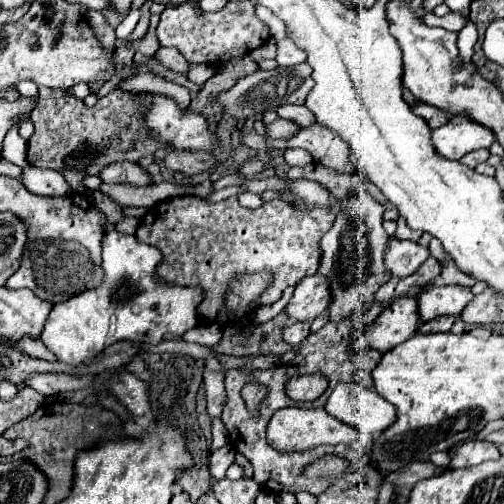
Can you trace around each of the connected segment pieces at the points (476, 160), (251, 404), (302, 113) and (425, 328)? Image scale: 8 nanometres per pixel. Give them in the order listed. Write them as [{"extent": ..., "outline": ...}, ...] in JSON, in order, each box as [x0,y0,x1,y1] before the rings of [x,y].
[{"extent":[460,149,490,167],"outline":[[[478,149],[478,151],[470,151],[468,155],[464,155],[462,159],[460,159],[460,163],[462,165],[468,165],[468,167],[476,167],[476,165],[480,165],[480,163],[484,163],[486,159],[488,159],[488,155],[490,155],[490,151],[488,149]]]},{"extent":[242,381,266,417],"outline":[[[250,381],[250,383],[246,383],[244,387],[242,387],[242,399],[246,401],[246,407],[248,407],[248,411],[256,417],[258,415],[258,409],[260,409],[260,403],[264,401],[264,397],[266,397],[266,385],[262,385],[262,383],[258,383],[258,381]]]},{"extent":[276,103,314,127],"outline":[[[284,103],[284,105],[280,105],[276,109],[276,113],[280,117],[284,117],[284,119],[290,119],[290,121],[302,125],[302,127],[314,123],[314,115],[304,105],[288,105],[288,103]]]},{"extent":[420,315,454,333],"outline":[[[442,315],[442,317],[438,317],[438,319],[432,319],[432,321],[426,321],[426,323],[422,323],[420,325],[420,333],[448,333],[450,331],[450,327],[452,327],[452,323],[454,323],[454,315]]]}]

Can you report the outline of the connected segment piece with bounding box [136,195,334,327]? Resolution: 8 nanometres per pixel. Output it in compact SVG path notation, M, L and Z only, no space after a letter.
M184 195L166 199L148 209L136 237L142 243L158 245L162 251L164 265L158 267L158 277L162 275L162 281L200 285L206 291L206 299L198 307L200 319L224 327L234 321L234 315L226 313L222 295L236 275L274 269L274 285L270 285L258 301L258 305L272 305L286 287L296 287L306 275L318 273L322 257L320 239L332 223L334 213L330 209L300 211L280 199L262 203L258 209L244 209L236 197L210 203L208 199Z

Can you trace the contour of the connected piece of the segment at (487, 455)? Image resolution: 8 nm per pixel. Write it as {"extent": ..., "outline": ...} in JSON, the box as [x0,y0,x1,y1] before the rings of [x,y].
{"extent":[448,441,500,469],"outline":[[[468,441],[468,443],[452,447],[448,453],[452,457],[450,467],[454,467],[454,469],[472,467],[472,465],[478,465],[482,461],[490,461],[490,459],[498,459],[500,457],[498,447],[490,445],[486,441]]]}

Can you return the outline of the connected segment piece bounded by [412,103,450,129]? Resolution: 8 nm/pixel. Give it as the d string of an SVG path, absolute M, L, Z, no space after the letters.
M416 103L412 105L412 111L422 117L430 129L436 129L436 127L442 127L448 123L450 115L448 113L442 113L442 109L434 109L432 105L426 105L426 103Z

